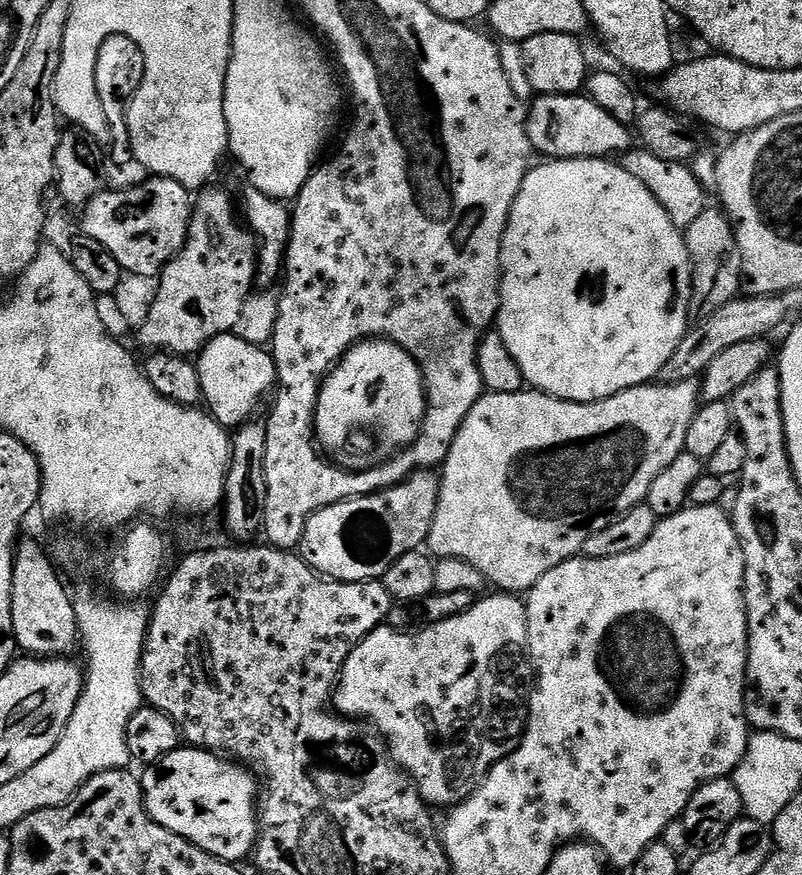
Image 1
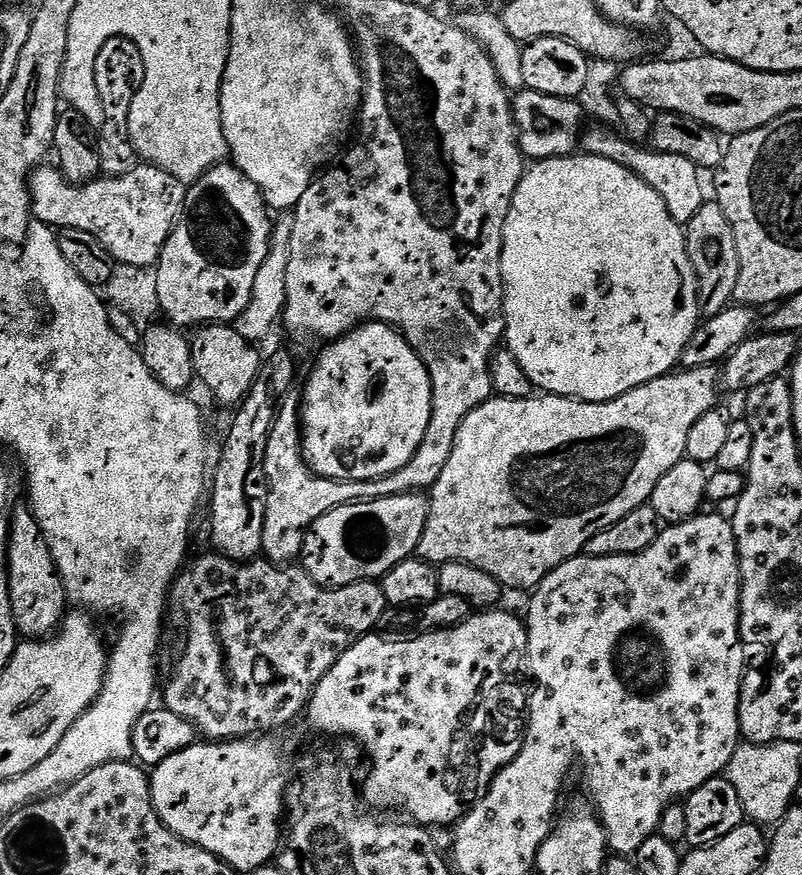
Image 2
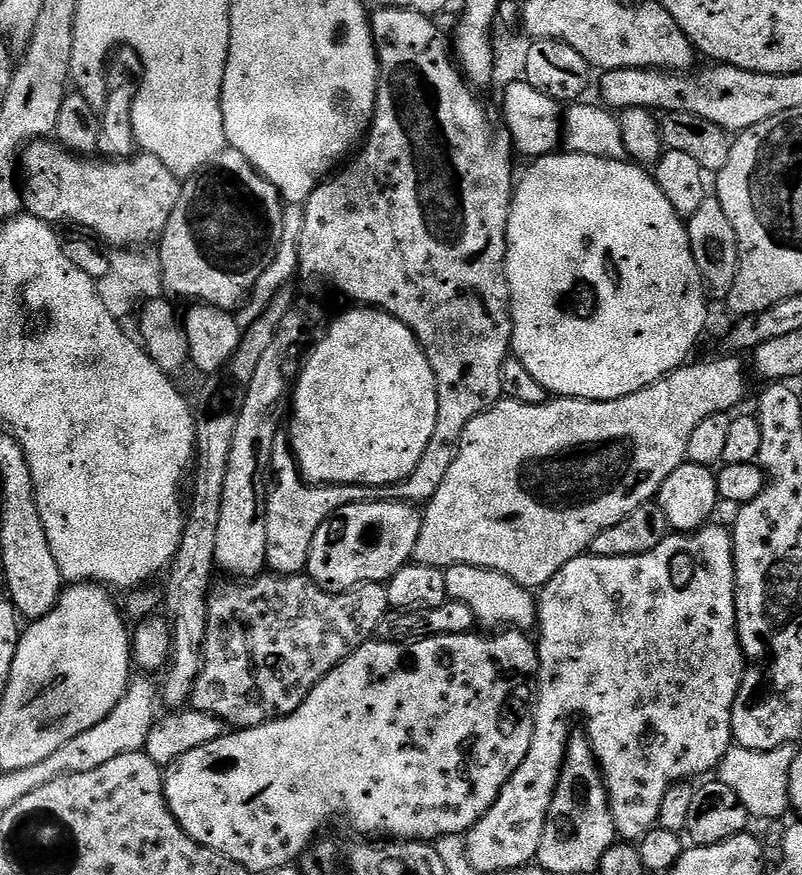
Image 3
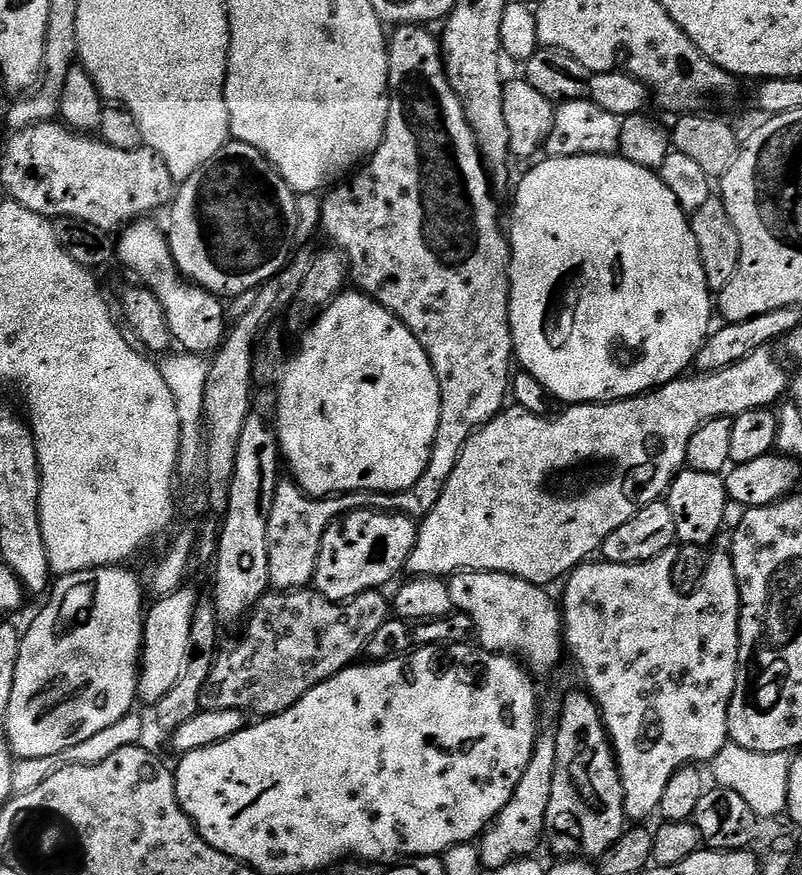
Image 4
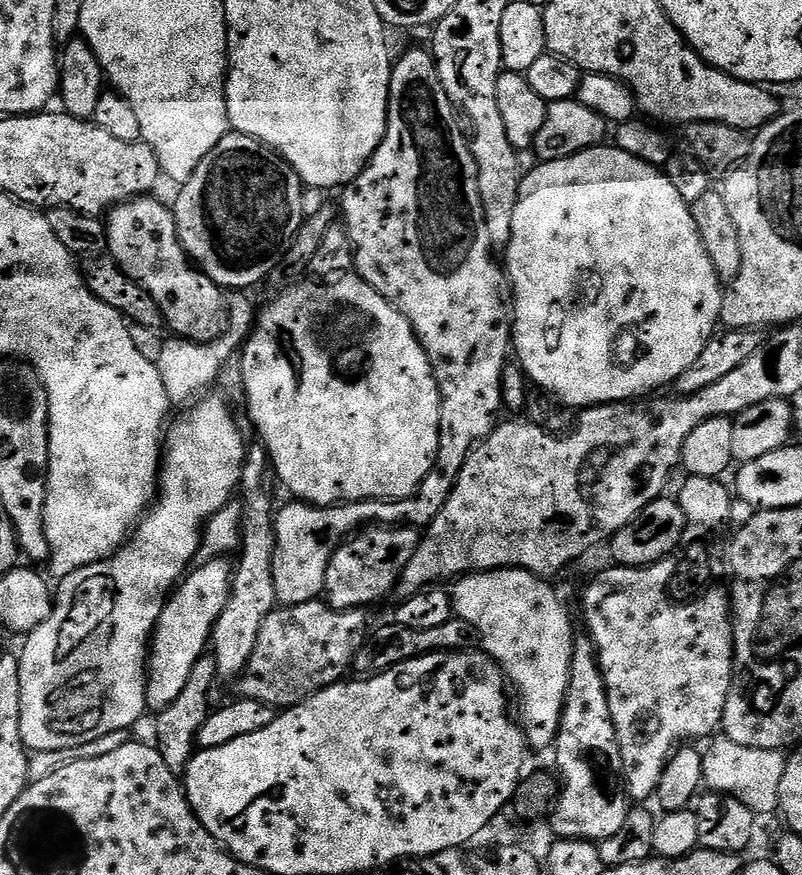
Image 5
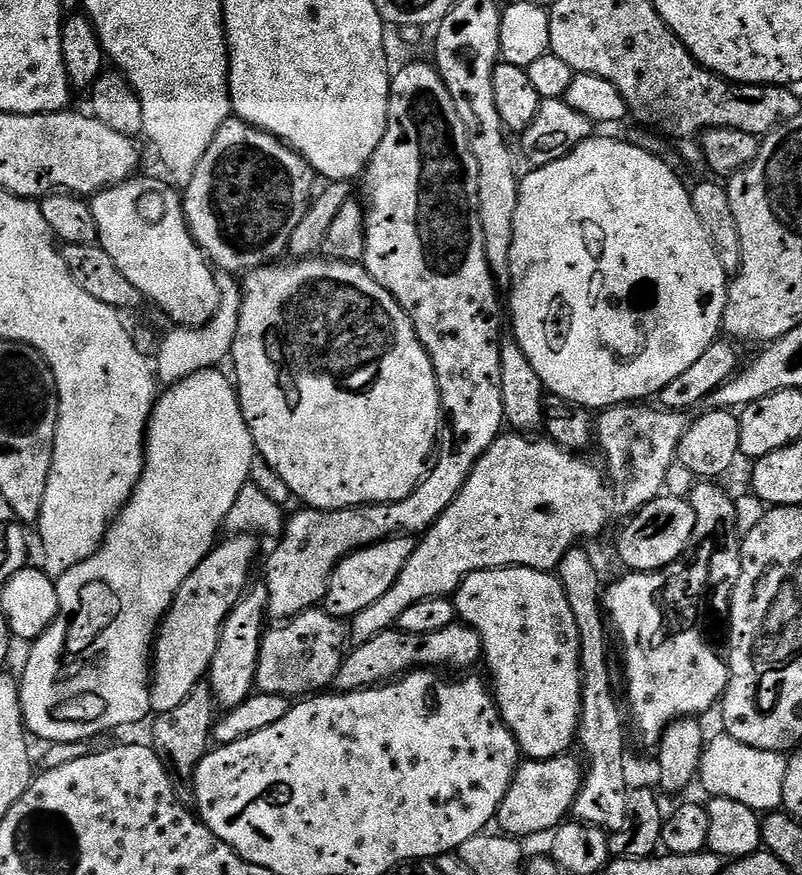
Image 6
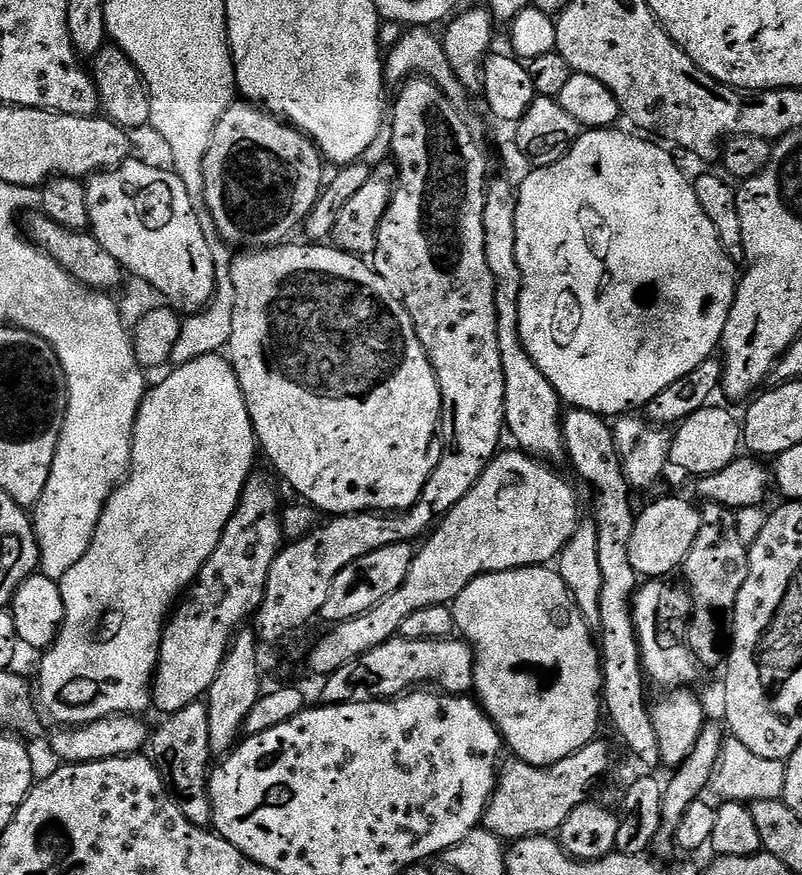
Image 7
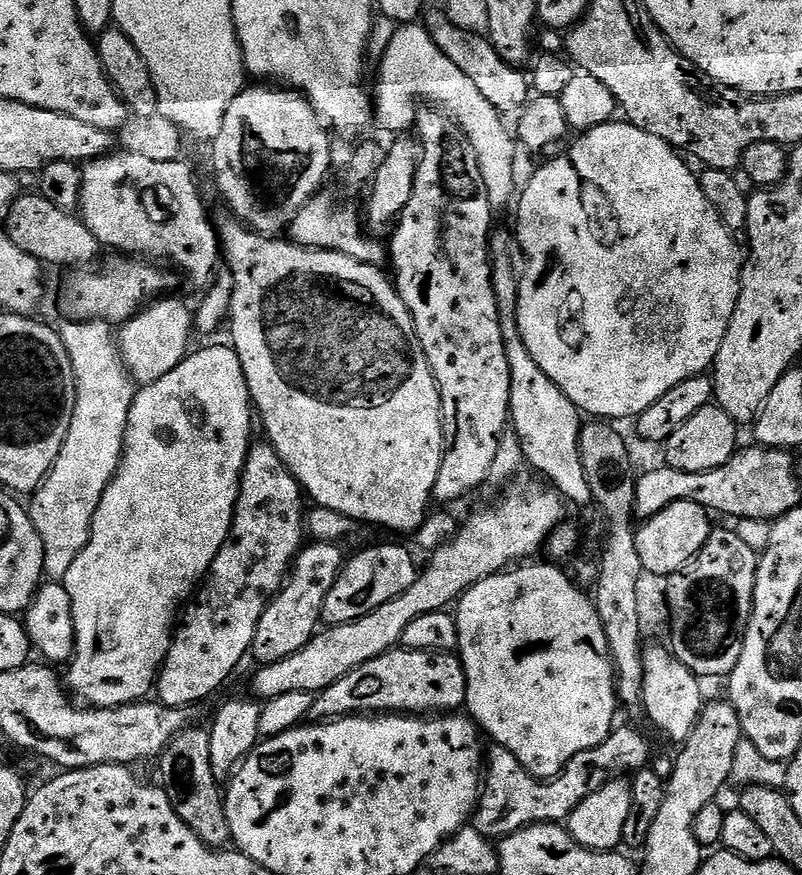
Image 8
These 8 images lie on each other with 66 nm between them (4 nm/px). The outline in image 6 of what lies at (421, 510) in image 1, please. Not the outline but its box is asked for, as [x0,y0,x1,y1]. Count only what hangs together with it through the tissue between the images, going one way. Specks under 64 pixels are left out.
[322,536,417,618]

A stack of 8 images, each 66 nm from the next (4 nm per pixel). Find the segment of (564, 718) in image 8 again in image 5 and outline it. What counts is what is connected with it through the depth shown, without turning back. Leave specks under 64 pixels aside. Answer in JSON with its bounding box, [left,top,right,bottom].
[450,568,574,749]

